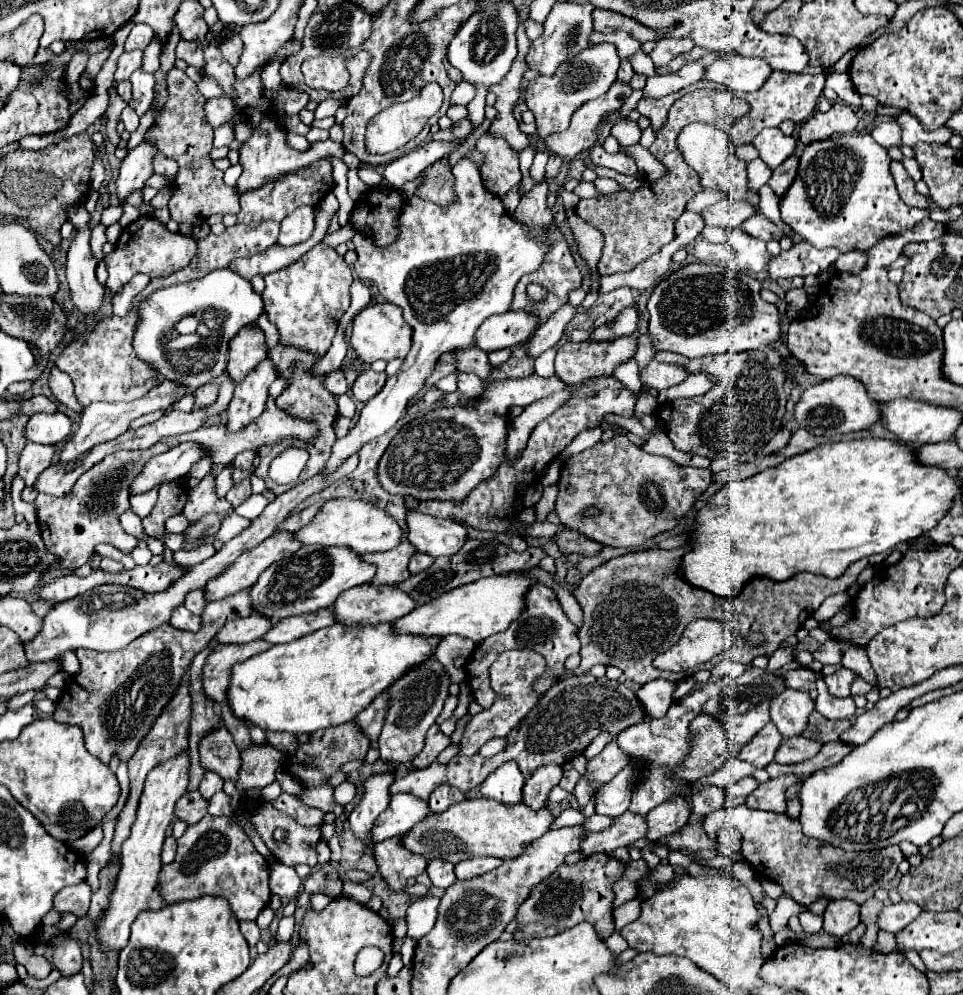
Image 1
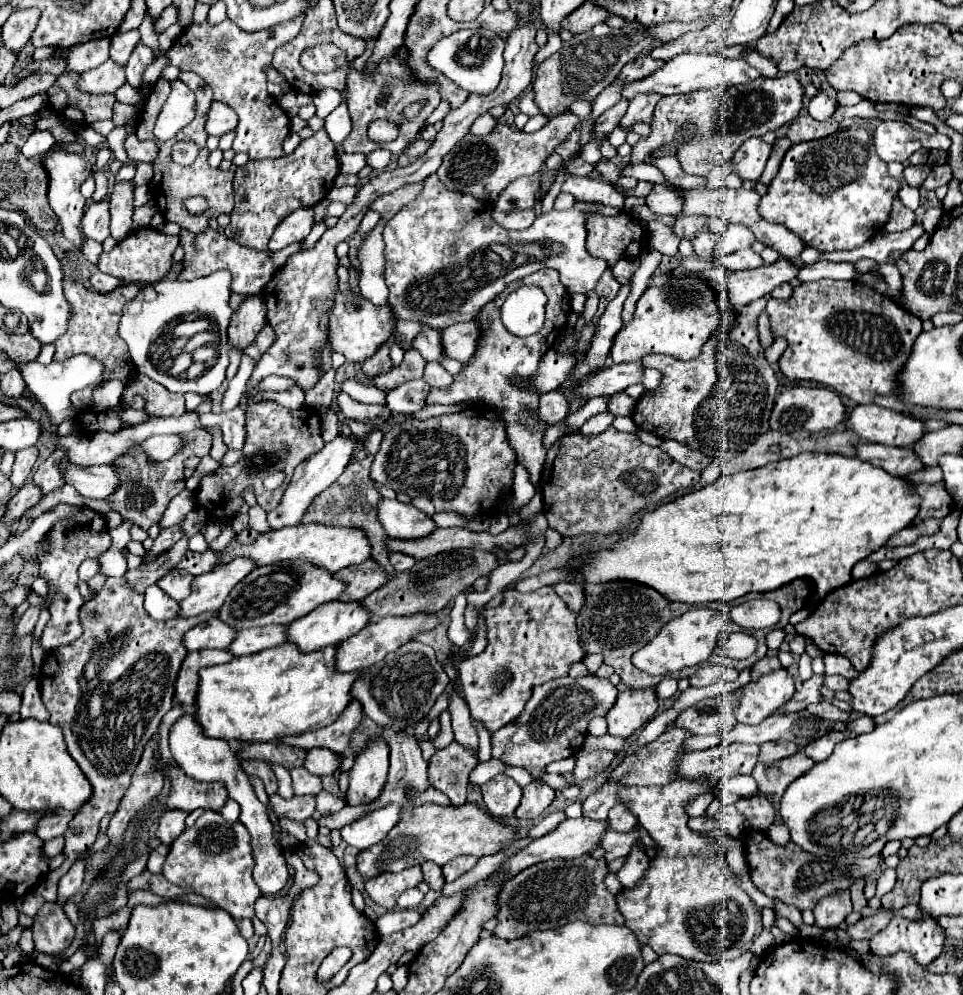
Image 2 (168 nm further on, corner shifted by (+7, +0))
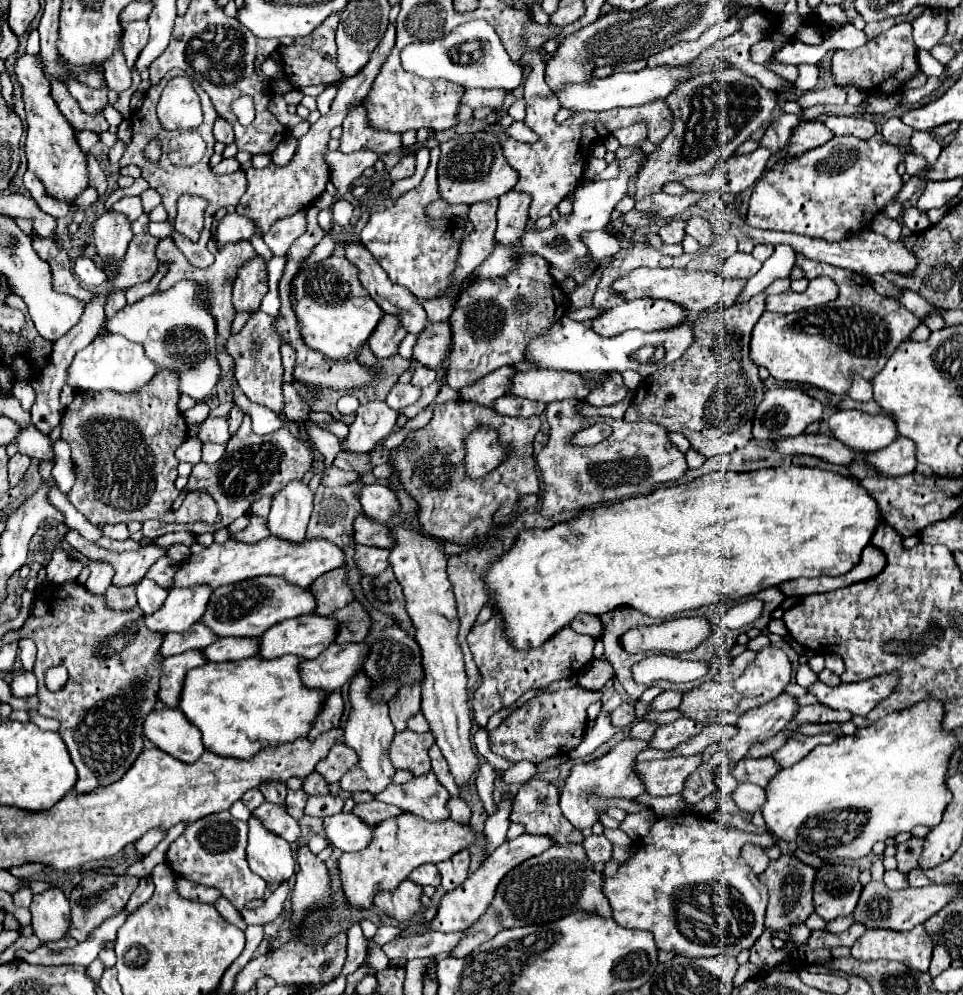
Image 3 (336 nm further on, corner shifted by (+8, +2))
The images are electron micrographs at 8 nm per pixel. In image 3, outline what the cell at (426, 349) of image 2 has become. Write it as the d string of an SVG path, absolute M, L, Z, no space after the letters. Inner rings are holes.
M346 242L346 258L358 266L358 270L360 270L360 280L364 282L366 290L372 294L372 298L376 298L378 306L380 306L386 314L394 314L410 334L416 334L416 336L418 336L418 334L426 328L426 322L428 322L428 320L426 320L426 312L424 312L422 304L416 300L416 296L412 296L412 294L410 294L408 290L404 290L402 286L390 282L388 274L380 268L380 264L372 258L372 254L370 254L362 244Z

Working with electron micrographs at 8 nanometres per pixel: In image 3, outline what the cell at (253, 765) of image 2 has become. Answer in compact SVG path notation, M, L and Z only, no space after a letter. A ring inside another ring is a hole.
M264 782L258 788L268 802L284 804L284 798L286 798L286 784L284 782Z

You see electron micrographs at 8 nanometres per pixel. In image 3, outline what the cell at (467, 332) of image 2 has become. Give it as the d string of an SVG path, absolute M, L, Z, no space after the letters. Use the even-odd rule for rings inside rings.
M438 322L438 324L428 324L424 334L420 334L412 358L436 370L442 362L448 360L450 352L452 352L450 322Z

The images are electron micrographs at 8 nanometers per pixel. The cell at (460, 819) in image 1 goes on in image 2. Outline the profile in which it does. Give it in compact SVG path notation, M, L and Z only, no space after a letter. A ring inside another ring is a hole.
M423 804L423 806L413 806L413 808L403 808L401 810L401 820L389 830L389 836L381 840L381 844L375 844L373 848L367 848L365 852L359 852L357 856L357 870L363 880L371 880L371 876L379 876L381 872L401 872L411 866L419 866L427 860L443 866L449 860L471 854L471 856L487 856L503 850L511 840L513 840L515 828L499 824L493 820L485 810L479 810L475 804L463 804L463 806L437 806L437 804Z

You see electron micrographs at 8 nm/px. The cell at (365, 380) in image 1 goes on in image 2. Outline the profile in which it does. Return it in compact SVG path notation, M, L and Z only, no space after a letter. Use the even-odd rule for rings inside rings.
M385 342L385 346L377 348L377 352L373 356L369 356L369 360L363 362L363 372L367 378L373 378L381 372L387 372L391 368L391 358L389 358L389 342Z

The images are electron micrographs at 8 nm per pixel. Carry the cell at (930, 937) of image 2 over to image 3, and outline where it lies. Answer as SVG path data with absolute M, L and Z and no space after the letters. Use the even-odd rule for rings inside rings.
M914 926L910 932L872 928L856 940L852 956L858 960L898 960L912 970L928 972L932 958L932 938L924 926Z

